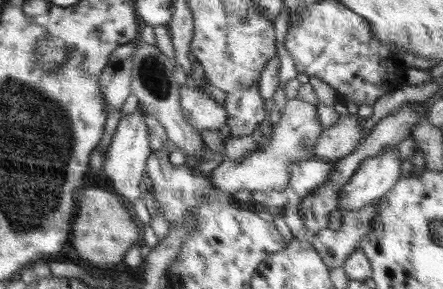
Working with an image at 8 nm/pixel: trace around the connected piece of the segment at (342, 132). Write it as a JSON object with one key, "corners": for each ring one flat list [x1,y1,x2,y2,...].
{"corners":[[358,115,338,118,321,132,317,146,313,149,313,158,331,163,353,153,366,138,366,133,361,129,361,121]]}

